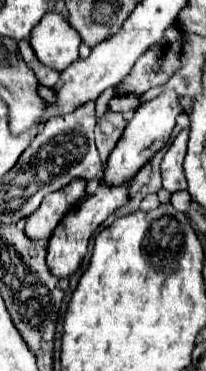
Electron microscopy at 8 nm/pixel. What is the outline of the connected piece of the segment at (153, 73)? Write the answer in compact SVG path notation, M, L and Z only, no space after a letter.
M170 27L164 35L164 39L144 53L140 61L136 61L130 75L120 83L118 93L136 93L142 97L148 89L162 85L168 81L168 77L178 69L178 51L180 51L180 35L176 27Z

